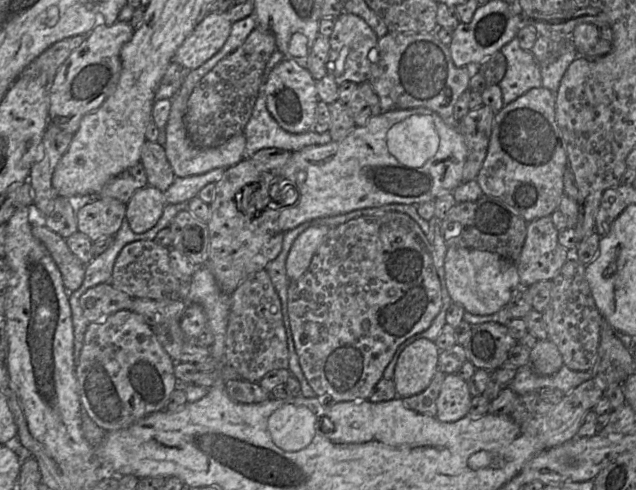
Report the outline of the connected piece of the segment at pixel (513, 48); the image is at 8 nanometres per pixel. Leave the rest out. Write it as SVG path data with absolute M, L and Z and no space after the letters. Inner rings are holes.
M516 38L505 44L500 52L506 59L506 72L497 85L501 89L504 105L527 91L542 86L539 62L530 51L519 46Z

